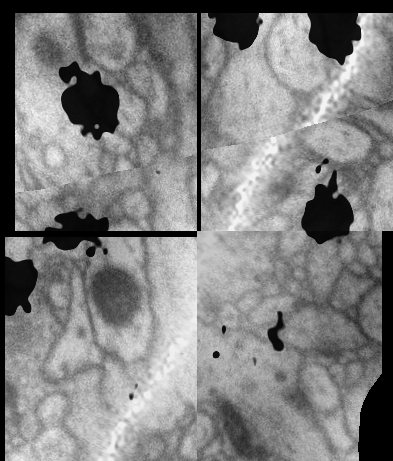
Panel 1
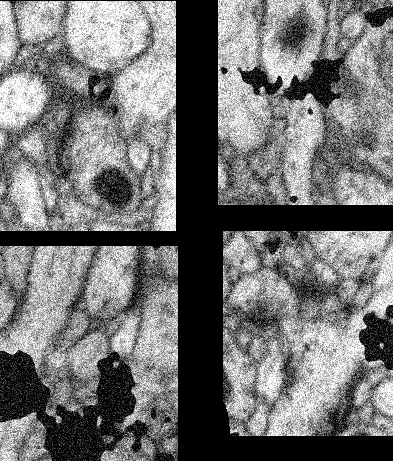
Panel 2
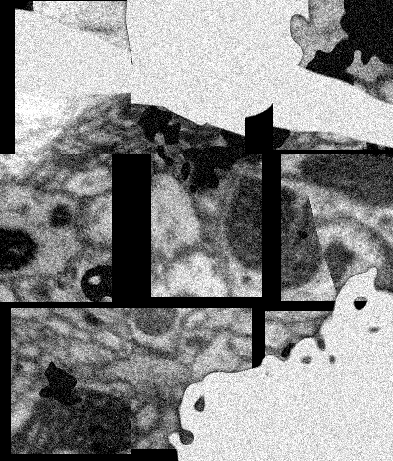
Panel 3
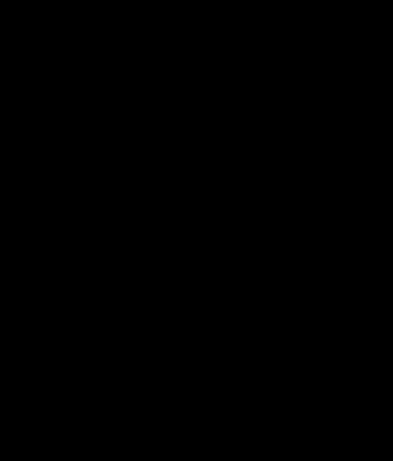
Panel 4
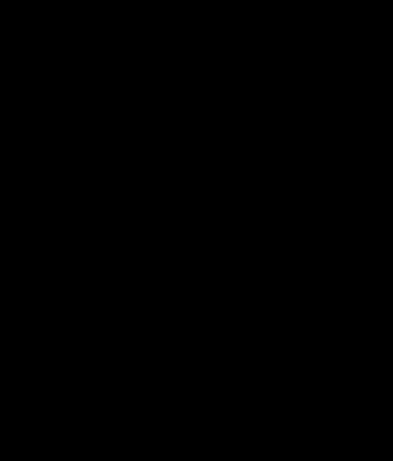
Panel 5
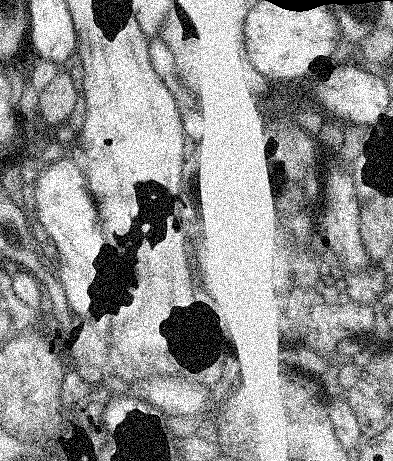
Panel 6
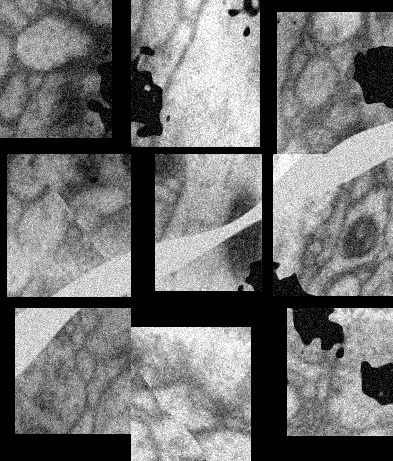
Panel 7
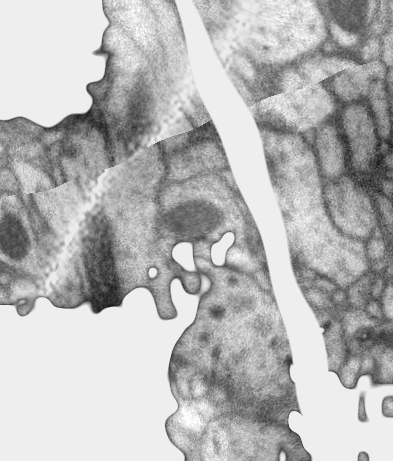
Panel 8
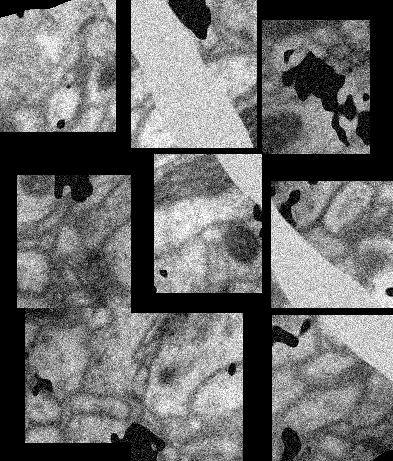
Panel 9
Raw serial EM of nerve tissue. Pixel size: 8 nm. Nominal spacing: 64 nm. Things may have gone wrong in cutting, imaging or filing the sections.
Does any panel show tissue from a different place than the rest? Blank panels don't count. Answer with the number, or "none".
3

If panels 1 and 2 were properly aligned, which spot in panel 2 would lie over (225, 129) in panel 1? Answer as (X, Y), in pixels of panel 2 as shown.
(166, 122)

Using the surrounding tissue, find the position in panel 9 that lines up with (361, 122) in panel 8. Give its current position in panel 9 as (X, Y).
(357, 393)

